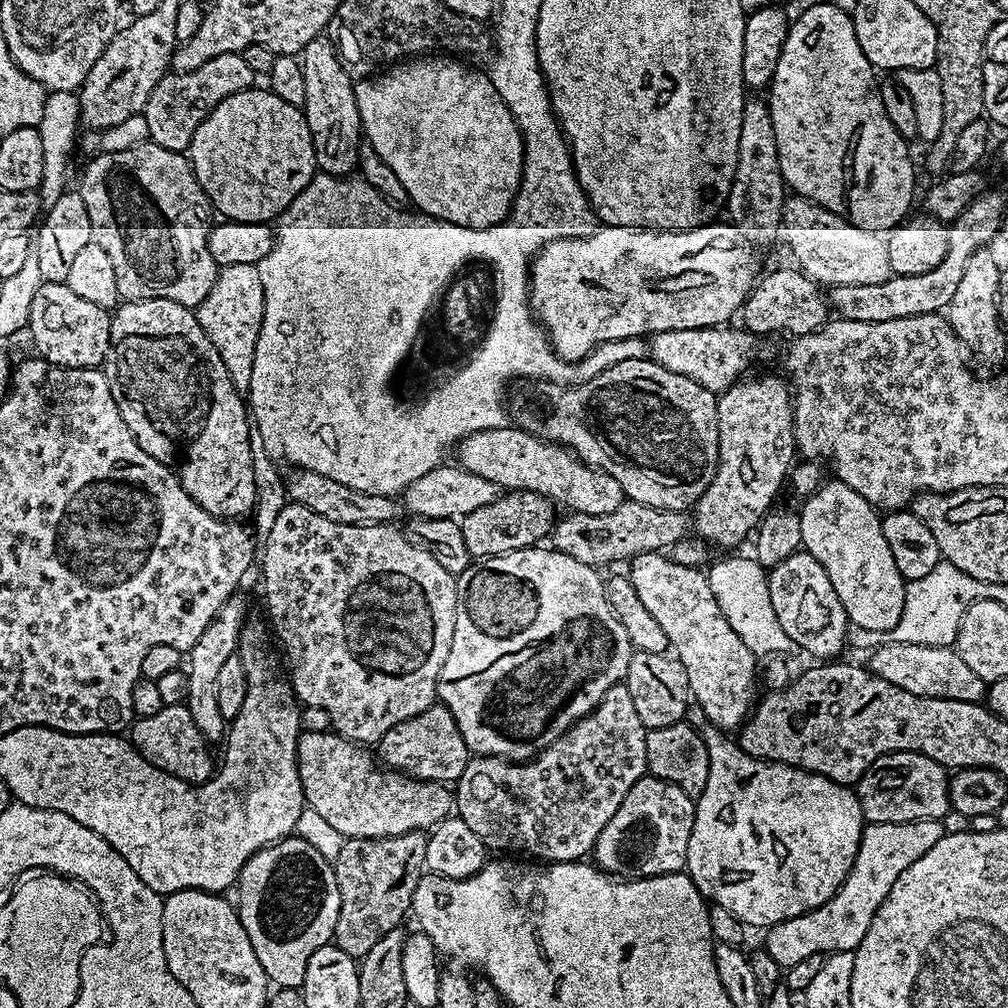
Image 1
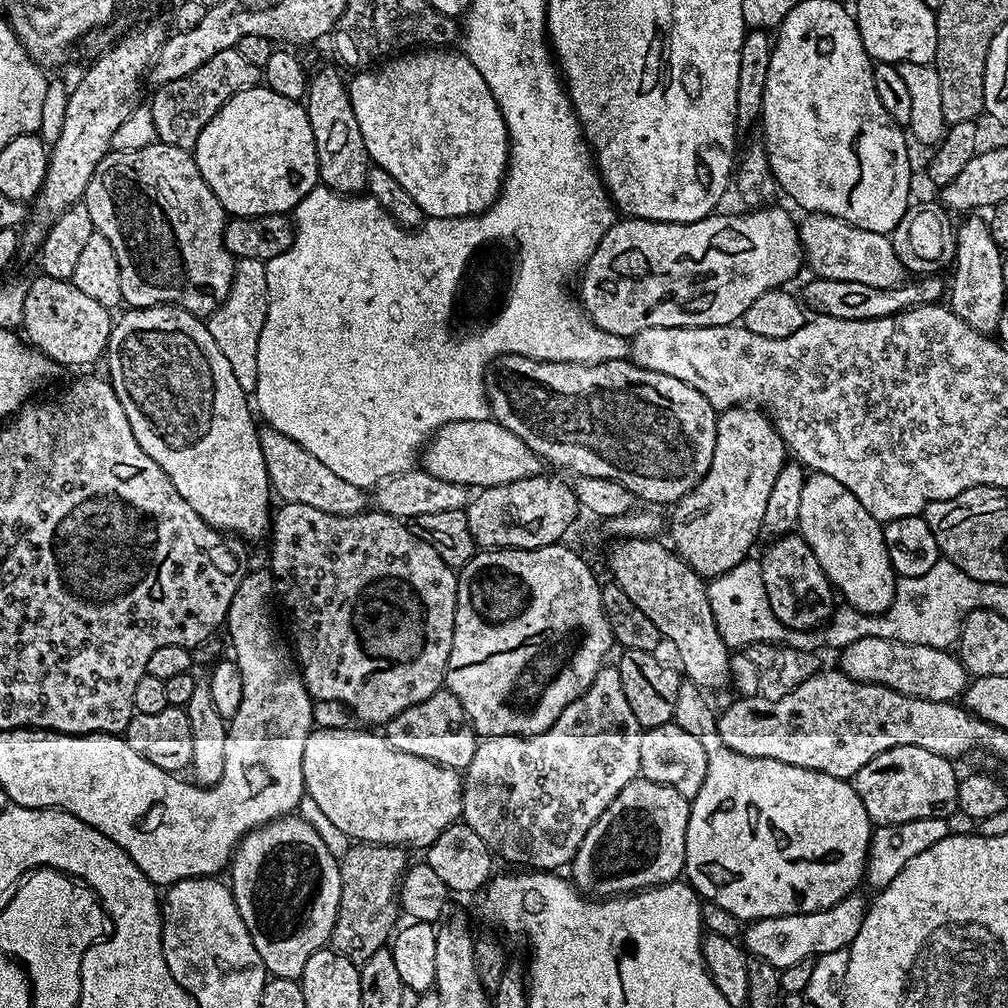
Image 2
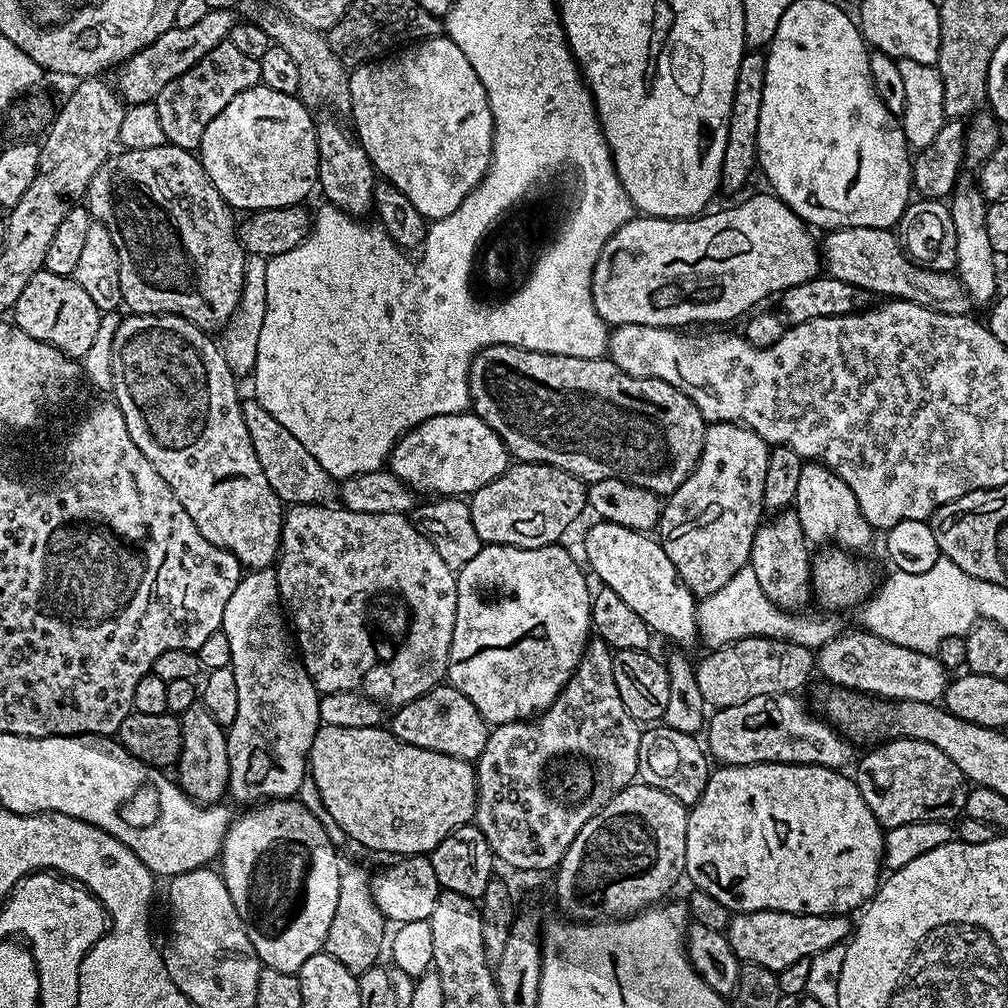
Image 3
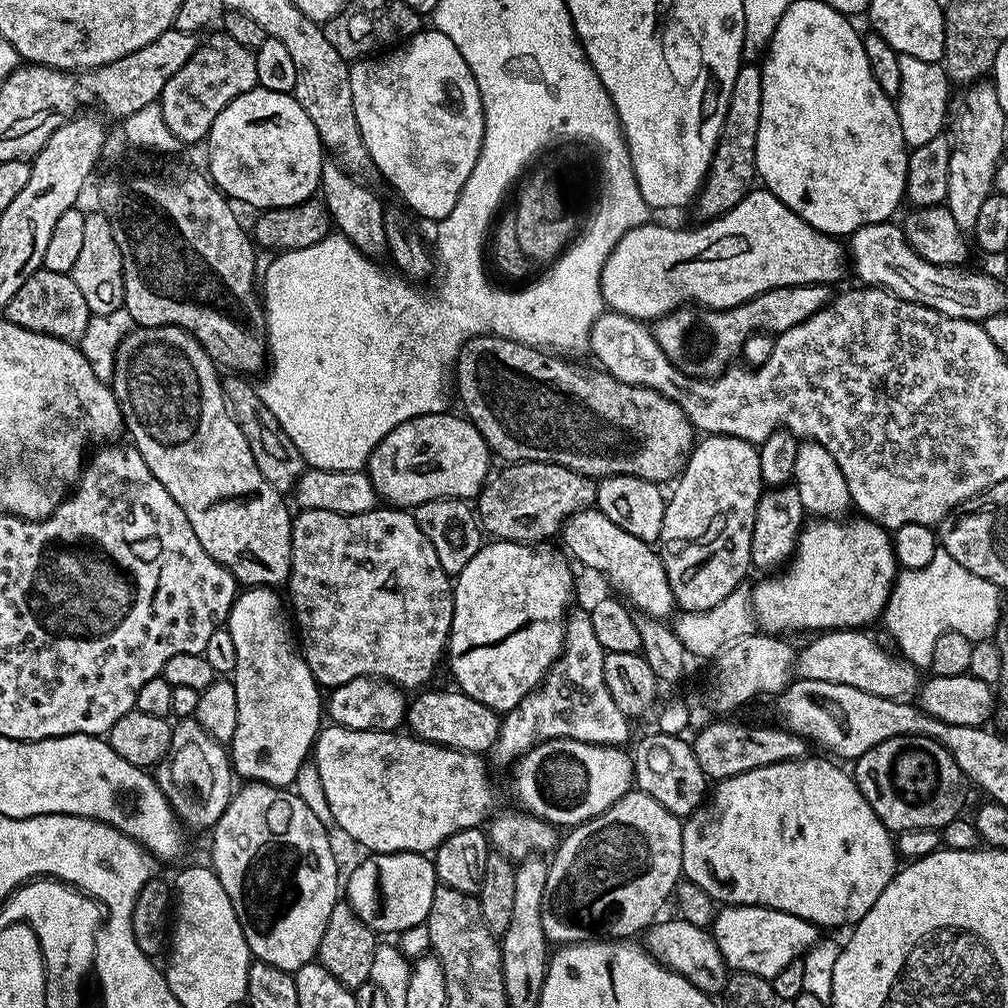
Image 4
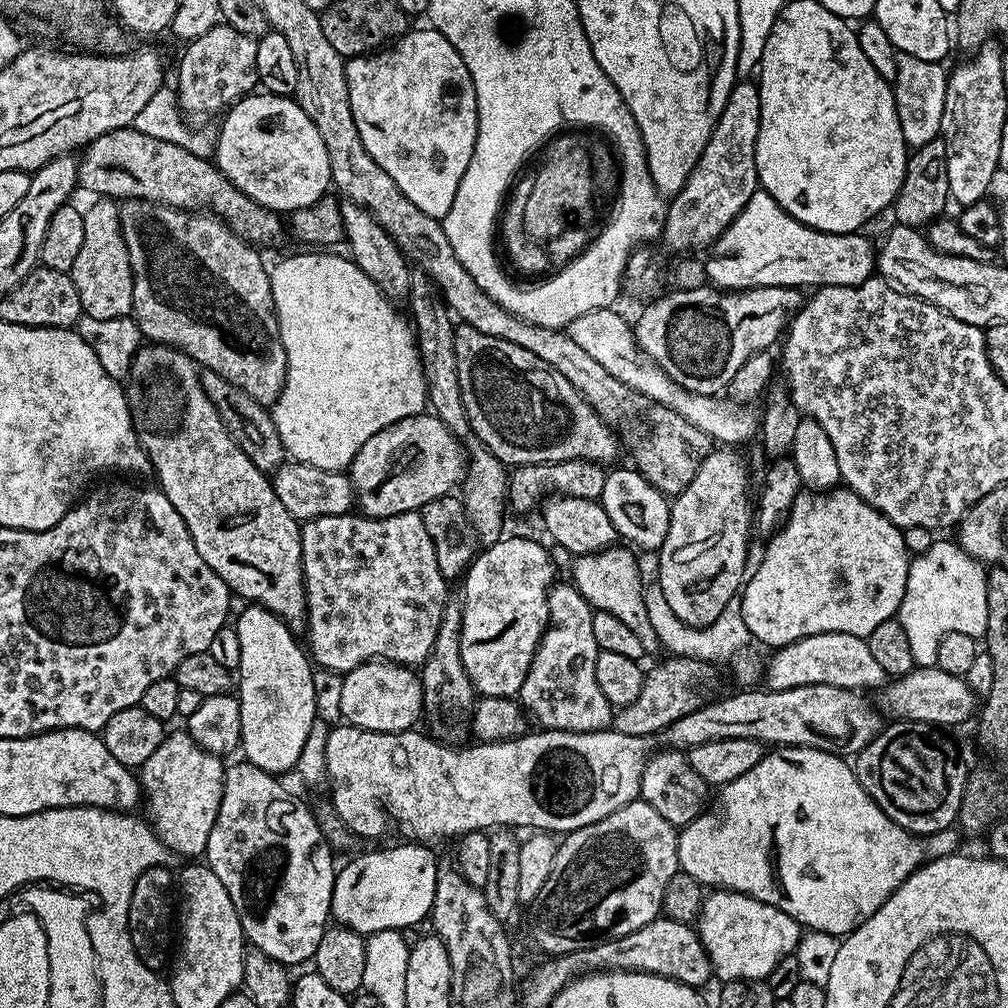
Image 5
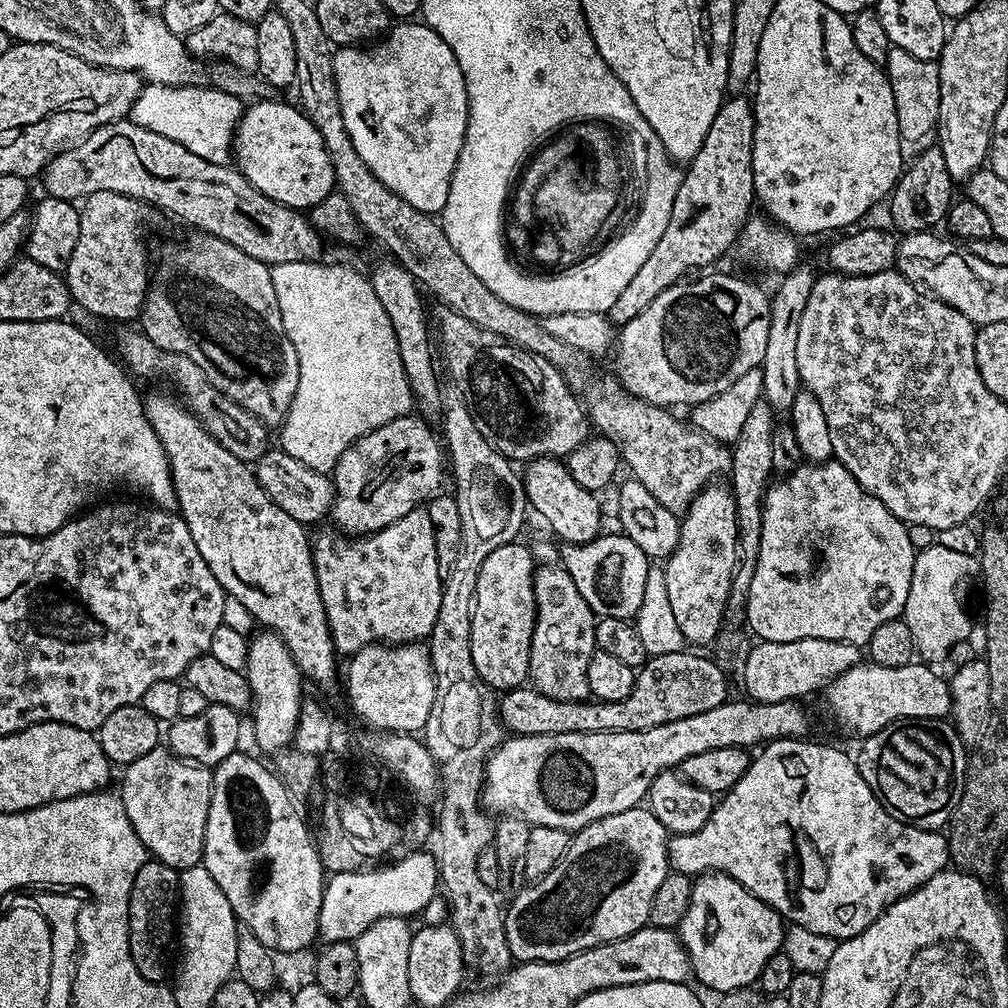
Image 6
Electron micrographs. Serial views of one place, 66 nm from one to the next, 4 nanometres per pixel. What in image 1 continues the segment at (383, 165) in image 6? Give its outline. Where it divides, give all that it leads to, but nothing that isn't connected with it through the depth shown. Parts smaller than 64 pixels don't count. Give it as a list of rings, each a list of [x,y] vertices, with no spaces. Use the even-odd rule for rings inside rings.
[[[428,54],[423,58],[408,58],[403,62],[397,62],[391,66],[385,67],[379,74],[373,74],[367,78],[360,78],[355,81],[356,101],[358,102],[358,114],[360,115],[360,126],[363,135],[366,137],[366,143],[374,146],[394,170],[398,182],[406,186],[406,194],[411,203],[416,203],[421,208],[425,217],[433,220],[445,220],[454,226],[466,226],[467,228],[492,228],[495,224],[509,219],[512,211],[512,203],[516,201],[516,194],[520,191],[520,179],[524,173],[524,139],[518,130],[518,122],[514,114],[502,102],[498,90],[494,90],[494,82],[488,77],[487,71],[475,72],[472,68],[467,68],[464,64],[459,64],[459,59],[449,58],[444,54]]]

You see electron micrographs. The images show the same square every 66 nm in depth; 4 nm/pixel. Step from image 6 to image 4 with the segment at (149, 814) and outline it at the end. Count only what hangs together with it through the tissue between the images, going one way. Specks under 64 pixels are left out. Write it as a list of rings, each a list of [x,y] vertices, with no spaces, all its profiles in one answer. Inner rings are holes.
[[[195,718],[175,721],[170,750],[156,765],[154,775],[181,825],[189,829],[215,828],[218,818],[222,818],[226,806],[232,801],[234,769],[229,749],[219,744]]]

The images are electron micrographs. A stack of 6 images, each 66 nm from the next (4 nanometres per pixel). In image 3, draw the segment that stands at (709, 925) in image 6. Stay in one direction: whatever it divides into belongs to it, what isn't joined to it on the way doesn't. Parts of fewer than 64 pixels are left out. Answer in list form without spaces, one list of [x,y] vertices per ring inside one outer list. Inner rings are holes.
[[[741,912],[728,921],[726,935],[734,954],[744,964],[757,964],[780,972],[798,958],[811,958],[830,946],[844,944],[850,936],[850,920],[842,916],[795,916],[793,912]]]

